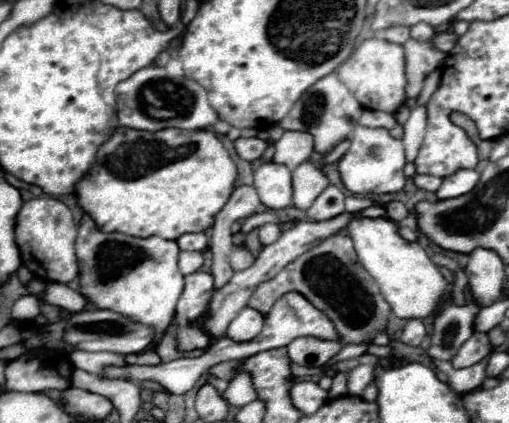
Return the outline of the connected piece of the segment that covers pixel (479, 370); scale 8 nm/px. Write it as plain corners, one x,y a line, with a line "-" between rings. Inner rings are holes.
489,355
485,357
485,359
481,359
479,363
475,363
475,365
471,365
471,367
463,367
463,369
455,369
449,361
445,363
445,367
441,367
441,371
449,377
449,387
457,393
457,395
465,395
467,391
473,391
473,389
477,389
477,387
481,387
481,383
485,381
485,367
487,367
487,359
489,359

